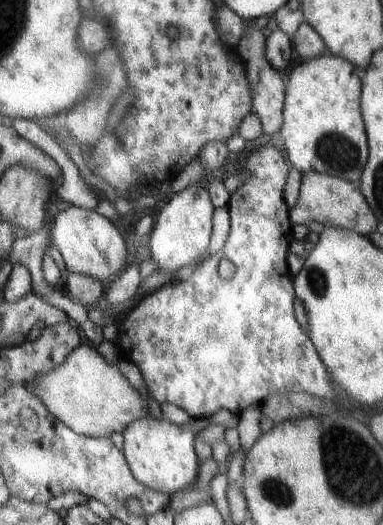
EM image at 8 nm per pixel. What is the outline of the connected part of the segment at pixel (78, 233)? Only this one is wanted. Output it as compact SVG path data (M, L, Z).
M73 206L57 212L53 218L52 236L71 272L85 274L108 284L129 266L127 239L119 227L99 211Z

